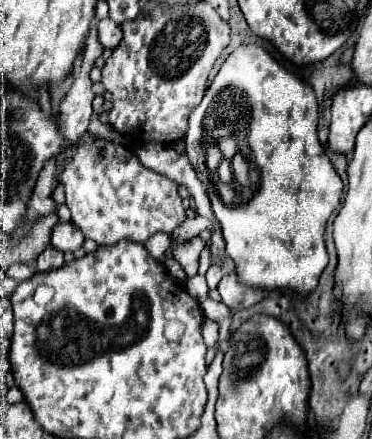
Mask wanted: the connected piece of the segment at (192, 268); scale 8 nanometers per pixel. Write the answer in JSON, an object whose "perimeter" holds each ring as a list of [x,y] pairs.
{"perimeter":[[[194,237],[190,241],[190,245],[176,245],[172,243],[172,255],[176,261],[180,261],[180,265],[184,267],[186,275],[188,277],[194,277],[196,271],[198,271],[198,257],[200,257],[200,251],[204,249],[204,239],[202,237]]]}

